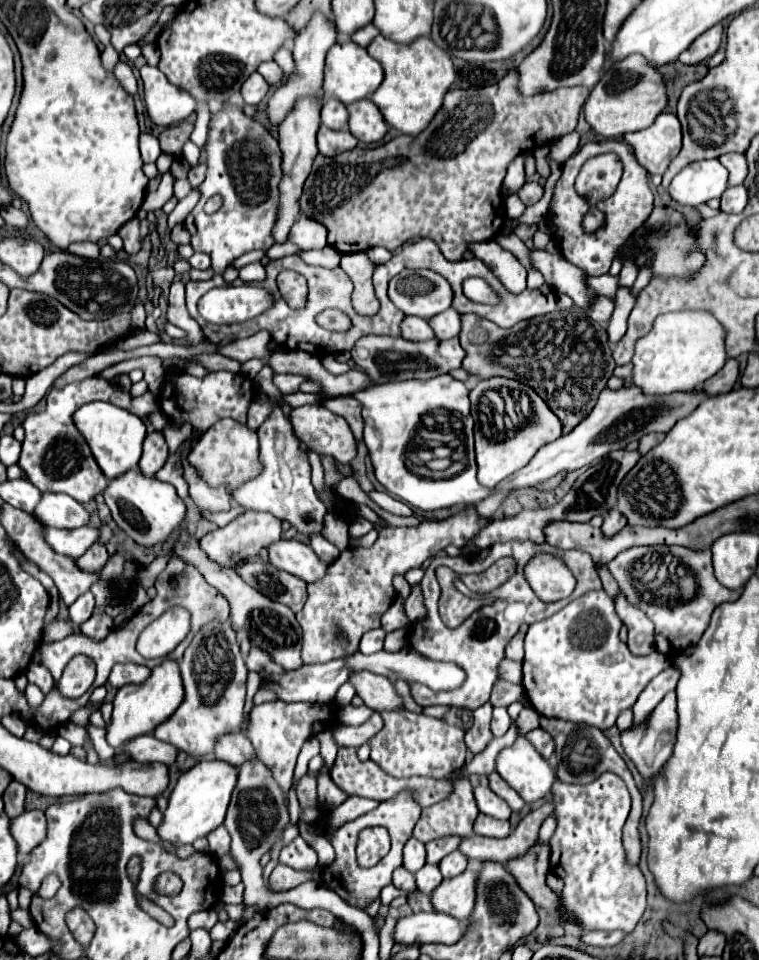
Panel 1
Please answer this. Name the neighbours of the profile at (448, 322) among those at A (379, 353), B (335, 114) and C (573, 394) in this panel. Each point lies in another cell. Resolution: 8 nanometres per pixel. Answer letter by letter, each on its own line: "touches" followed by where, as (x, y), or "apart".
A: touches (445, 339)
B: apart
C: touches (460, 325)

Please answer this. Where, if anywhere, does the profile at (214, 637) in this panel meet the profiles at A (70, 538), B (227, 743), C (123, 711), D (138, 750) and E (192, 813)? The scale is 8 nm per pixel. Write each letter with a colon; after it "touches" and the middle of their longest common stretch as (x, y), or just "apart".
A: apart
B: touches (220, 735)
C: touches (181, 700)
D: touches (165, 741)
E: touches (206, 758)

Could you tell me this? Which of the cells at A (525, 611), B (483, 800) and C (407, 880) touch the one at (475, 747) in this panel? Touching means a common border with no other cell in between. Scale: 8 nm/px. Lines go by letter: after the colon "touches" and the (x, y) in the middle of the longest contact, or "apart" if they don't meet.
A: touches (480, 705)
B: apart
C: apart

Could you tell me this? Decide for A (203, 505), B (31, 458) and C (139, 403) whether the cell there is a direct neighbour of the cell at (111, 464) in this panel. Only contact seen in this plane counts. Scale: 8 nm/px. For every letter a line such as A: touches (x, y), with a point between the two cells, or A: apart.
A: apart
B: touches (85, 438)
C: touches (134, 414)

